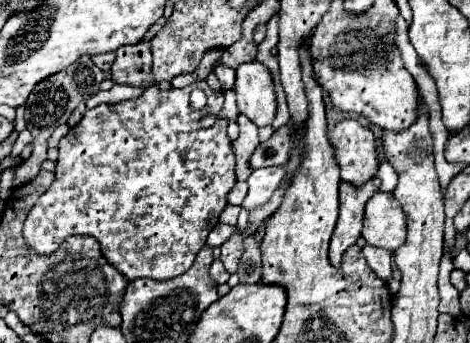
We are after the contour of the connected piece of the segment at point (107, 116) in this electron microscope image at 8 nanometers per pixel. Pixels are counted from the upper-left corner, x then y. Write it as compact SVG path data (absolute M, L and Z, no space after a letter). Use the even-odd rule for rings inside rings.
M205 81L165 91L151 85L137 99L89 109L79 125L59 141L55 181L25 221L23 233L29 247L41 255L49 255L71 235L91 235L101 243L107 261L129 281L167 281L185 273L205 247L207 235L217 225L221 211L227 207L227 195L237 181L235 153L227 137L227 119L219 119L211 127L201 125L203 117L219 115L221 109L223 95L213 93ZM193 89L207 93L203 111L189 105Z

